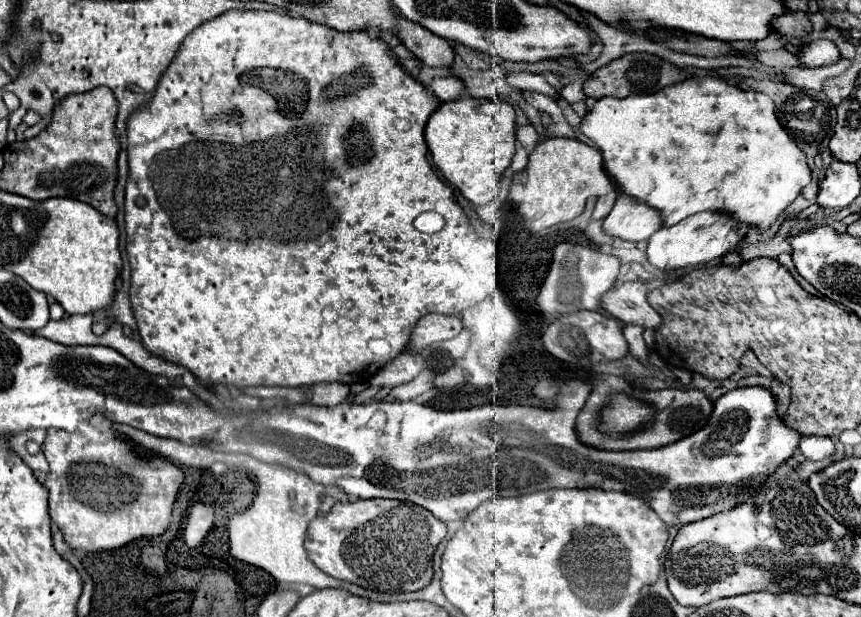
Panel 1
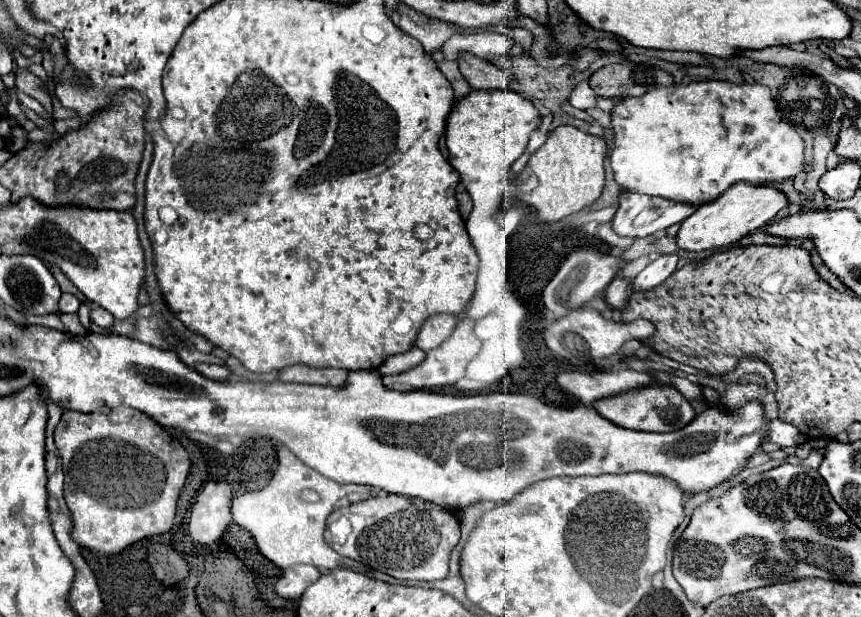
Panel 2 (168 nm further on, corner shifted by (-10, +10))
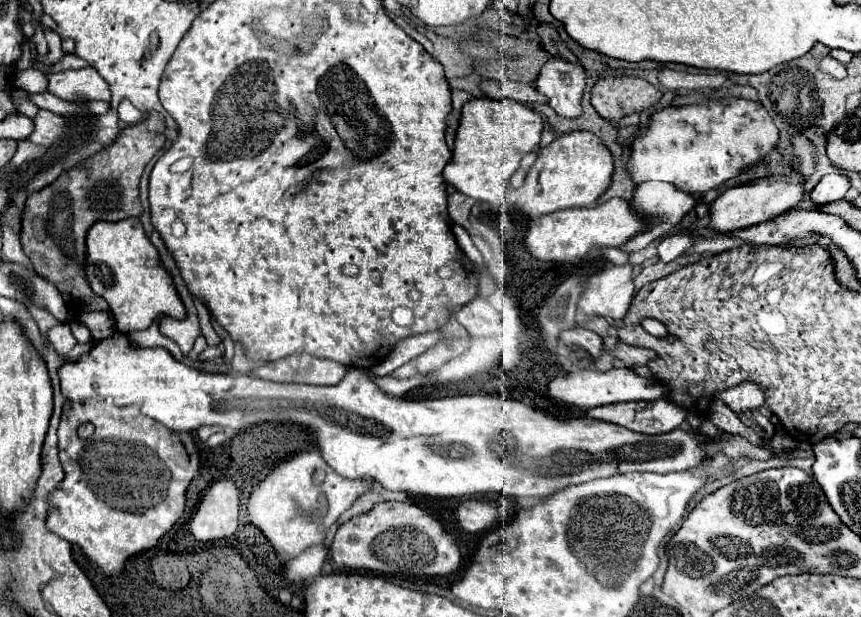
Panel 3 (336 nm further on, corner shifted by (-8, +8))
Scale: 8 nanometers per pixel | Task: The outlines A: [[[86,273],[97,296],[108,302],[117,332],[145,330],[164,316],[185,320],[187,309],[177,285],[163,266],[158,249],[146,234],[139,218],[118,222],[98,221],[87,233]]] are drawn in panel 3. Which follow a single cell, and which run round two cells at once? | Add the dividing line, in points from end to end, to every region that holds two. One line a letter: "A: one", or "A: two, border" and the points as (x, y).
A: one

